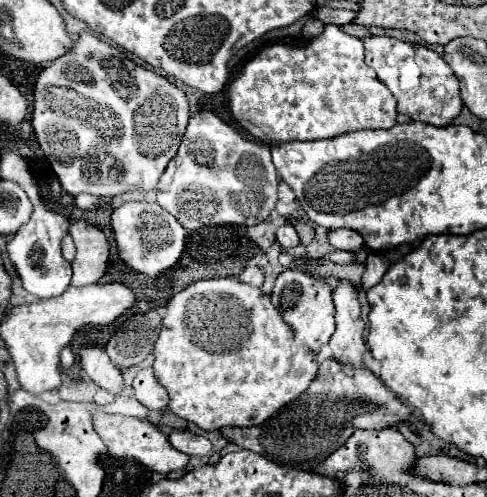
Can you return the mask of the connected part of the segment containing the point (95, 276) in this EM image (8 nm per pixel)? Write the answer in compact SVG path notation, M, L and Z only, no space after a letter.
M70 220L69 234L74 239L76 255L72 261L72 285L94 285L106 273L108 243L104 233L84 220Z

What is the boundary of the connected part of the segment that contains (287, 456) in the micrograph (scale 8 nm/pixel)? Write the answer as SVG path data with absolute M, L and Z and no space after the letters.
M334 359L320 363L308 389L272 419L254 427L224 427L222 435L242 449L254 451L280 465L316 469L332 455L356 429L382 429L408 421L410 409L368 369L344 367Z

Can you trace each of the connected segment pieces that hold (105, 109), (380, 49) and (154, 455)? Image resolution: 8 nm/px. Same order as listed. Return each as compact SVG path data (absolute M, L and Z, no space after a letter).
M82 33L64 57L38 73L34 83L32 127L44 157L58 175L62 189L70 195L92 193L114 197L130 189L154 189L168 161L178 151L188 119L188 97L176 85L154 71L136 65L124 51L92 33Z
M364 37L362 41L364 61L378 73L378 79L398 99L398 113L430 125L450 125L452 119L460 115L460 83L448 63L436 51L432 51L428 45L406 43L392 37Z
M94 415L94 425L96 425L100 437L104 439L110 455L114 455L118 459L122 459L122 457L136 459L150 471L164 473L164 475L170 471L176 471L176 469L186 469L186 465L188 465L190 457L184 453L178 453L168 443L168 437L150 421L142 421L142 419L134 419L134 417L120 417L120 415Z

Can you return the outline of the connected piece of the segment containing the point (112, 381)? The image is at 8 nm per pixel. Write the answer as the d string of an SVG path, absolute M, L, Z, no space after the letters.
M82 345L78 351L78 357L80 357L80 367L96 385L112 393L122 393L122 387L124 387L122 375L110 363L102 345Z

